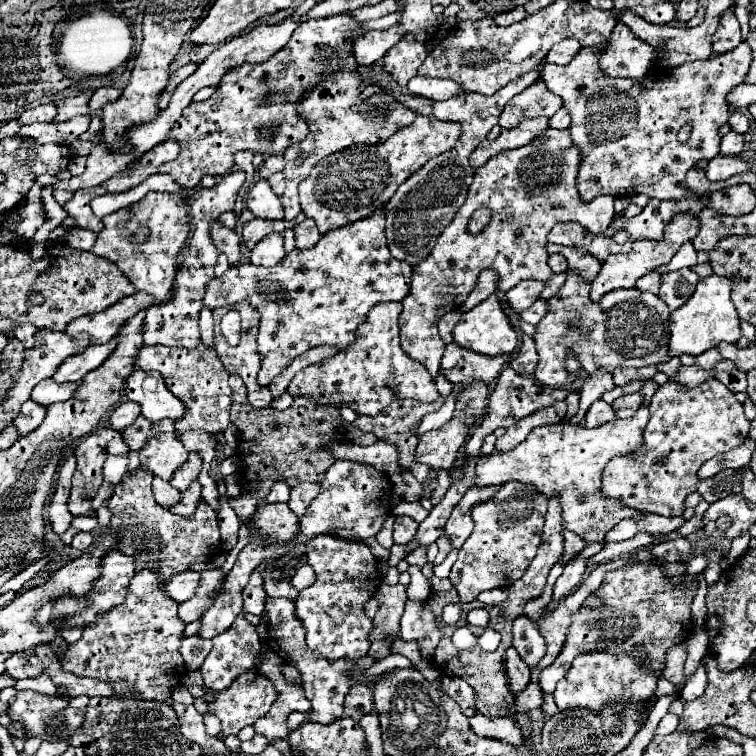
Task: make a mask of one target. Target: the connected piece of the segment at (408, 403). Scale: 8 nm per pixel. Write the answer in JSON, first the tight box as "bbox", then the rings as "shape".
{"bbox":[367,398,443,484],"shape":[[[443,398],[431,404],[417,400],[395,400],[389,408],[383,410],[383,416],[367,418],[367,430],[387,444],[397,444],[397,450],[401,452],[401,466],[409,468],[421,484],[429,474],[429,466],[425,468],[425,464],[415,462],[415,448],[419,438],[413,436],[413,428],[421,424],[425,414],[437,412],[441,404]]]}

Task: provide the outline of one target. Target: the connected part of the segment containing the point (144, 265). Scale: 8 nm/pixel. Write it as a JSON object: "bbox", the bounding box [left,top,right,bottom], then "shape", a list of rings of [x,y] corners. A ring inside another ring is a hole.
{"bbox":[91,192,191,298],"shape":[[[149,192],[133,206],[105,216],[103,224],[105,228],[99,232],[91,252],[113,262],[135,284],[137,290],[143,290],[155,298],[165,298],[173,288],[173,280],[179,268],[177,254],[191,230],[189,206],[185,196],[169,192]],[[129,212],[133,212],[133,216],[129,216]],[[133,228],[149,228],[149,240],[143,244],[131,244],[127,238],[131,238]]]}

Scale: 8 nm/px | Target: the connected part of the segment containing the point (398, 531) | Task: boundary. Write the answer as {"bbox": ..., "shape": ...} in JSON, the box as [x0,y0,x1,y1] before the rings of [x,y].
{"bbox":[393,516,419,544],"shape":[[[395,516],[395,534],[393,534],[395,544],[407,544],[417,532],[417,526],[419,524],[409,516]]]}

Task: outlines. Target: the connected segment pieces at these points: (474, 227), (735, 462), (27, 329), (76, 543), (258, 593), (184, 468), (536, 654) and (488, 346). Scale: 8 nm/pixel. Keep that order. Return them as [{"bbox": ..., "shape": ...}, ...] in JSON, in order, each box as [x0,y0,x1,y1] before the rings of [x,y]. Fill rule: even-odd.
[{"bbox":[469,208,491,234],"shape":[[[479,208],[479,210],[473,214],[471,222],[469,222],[469,232],[479,234],[479,232],[481,232],[481,230],[487,226],[489,218],[491,218],[491,212],[489,212],[487,208]]]},{"bbox":[699,438,755,480],"shape":[[[745,438],[745,442],[741,446],[729,450],[729,452],[717,454],[711,460],[707,460],[699,470],[699,480],[707,480],[707,478],[711,478],[717,472],[727,470],[727,468],[745,468],[751,460],[753,450],[755,450],[755,442],[751,438]]]},{"bbox":[13,324,35,348],"shape":[[[21,324],[19,328],[13,330],[13,336],[15,336],[17,340],[21,340],[25,348],[31,348],[31,346],[33,346],[33,332],[35,332],[33,326],[29,326],[29,324]]]},{"bbox":[71,532,93,550],"shape":[[[79,532],[79,534],[73,538],[71,546],[73,546],[75,550],[87,550],[87,548],[91,546],[91,542],[93,542],[93,536],[91,536],[89,532]]]},{"bbox":[243,570,267,614],"shape":[[[255,570],[251,574],[251,580],[249,584],[243,588],[243,600],[245,600],[245,606],[243,610],[247,614],[259,614],[263,612],[265,608],[265,600],[267,600],[267,594],[265,594],[265,588],[263,588],[263,578],[261,578],[261,572]]]},{"bbox":[169,452,201,490],"shape":[[[189,452],[189,458],[185,464],[181,464],[181,468],[173,474],[173,480],[169,480],[177,490],[185,490],[193,480],[197,480],[201,472],[201,456],[197,456],[197,452]]]},{"bbox":[513,616,545,668],"shape":[[[519,616],[513,622],[513,648],[529,664],[529,668],[535,668],[545,656],[545,640],[539,634],[537,624],[527,616]]]},{"bbox":[453,294,517,356],"shape":[[[493,294],[461,316],[453,328],[453,342],[465,350],[501,356],[515,350],[517,334],[511,328],[497,296]]]}]

